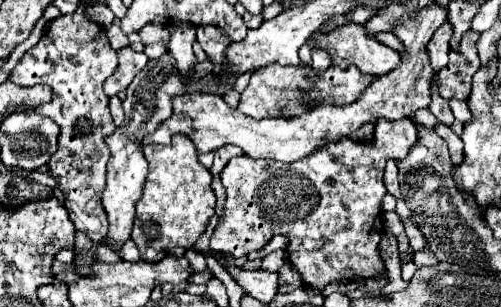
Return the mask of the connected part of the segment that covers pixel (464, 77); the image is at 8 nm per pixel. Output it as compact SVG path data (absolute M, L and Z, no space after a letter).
M467 31L459 41L459 49L449 51L449 63L431 77L431 85L437 83L437 91L443 99L467 101L471 93L473 73L481 67L477 55L477 39L481 33Z

